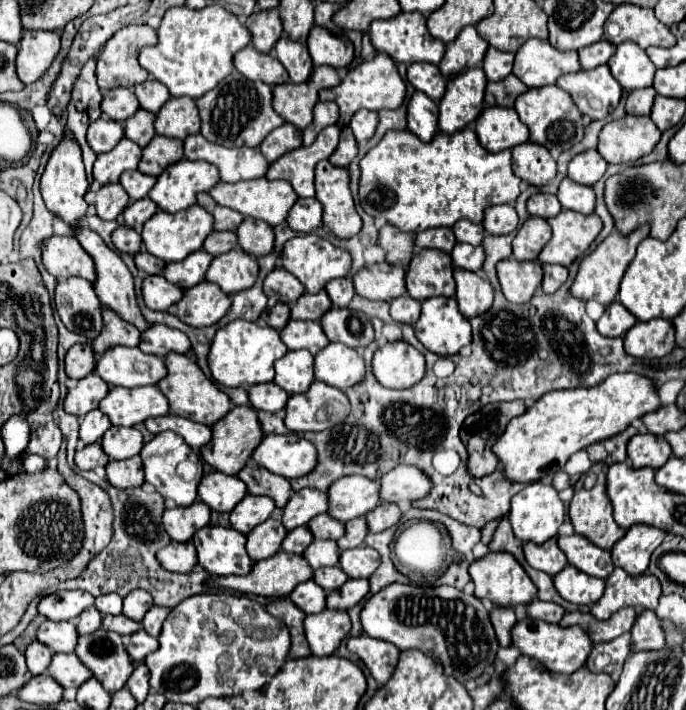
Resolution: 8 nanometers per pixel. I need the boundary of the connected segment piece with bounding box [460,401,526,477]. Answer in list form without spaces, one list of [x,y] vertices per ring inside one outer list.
[[[524,401],[510,403],[490,403],[480,411],[466,417],[460,429],[460,439],[468,451],[468,473],[472,477],[490,475],[496,469],[496,459],[490,455],[494,439],[506,429],[512,417],[526,411]]]

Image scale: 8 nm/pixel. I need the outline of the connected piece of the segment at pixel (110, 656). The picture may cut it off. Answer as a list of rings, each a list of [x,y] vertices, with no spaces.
[[[98,629],[90,635],[80,635],[76,655],[108,693],[122,689],[134,669],[122,637],[104,629]]]

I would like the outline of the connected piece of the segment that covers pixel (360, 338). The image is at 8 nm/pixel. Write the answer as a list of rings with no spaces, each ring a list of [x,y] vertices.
[[[332,307],[320,323],[330,341],[338,341],[348,347],[366,347],[374,339],[372,323],[362,311],[352,311],[350,307]]]

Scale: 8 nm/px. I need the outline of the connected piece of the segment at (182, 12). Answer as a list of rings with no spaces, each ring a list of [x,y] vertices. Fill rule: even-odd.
[[[182,5],[166,11],[158,27],[158,43],[154,47],[144,47],[138,59],[156,81],[168,87],[172,97],[186,95],[198,99],[234,71],[232,57],[248,43],[250,31],[236,15],[224,11],[222,7],[204,7],[194,11]]]

